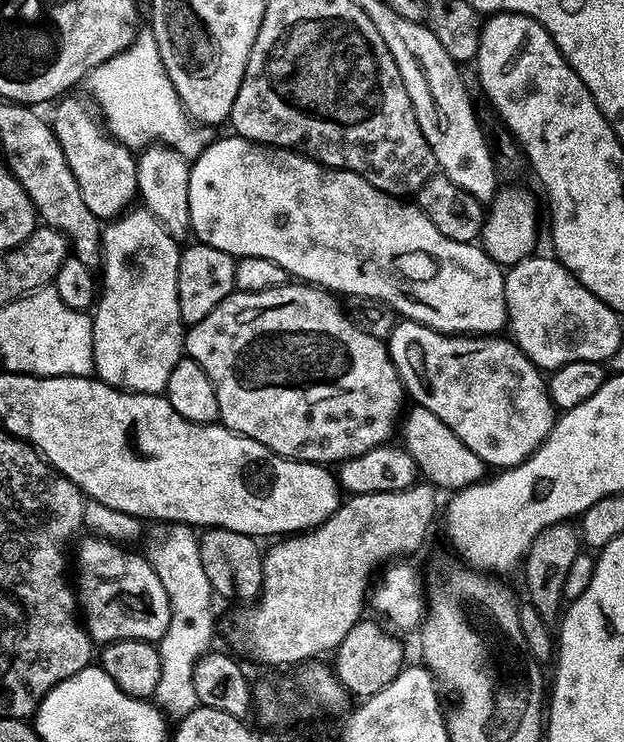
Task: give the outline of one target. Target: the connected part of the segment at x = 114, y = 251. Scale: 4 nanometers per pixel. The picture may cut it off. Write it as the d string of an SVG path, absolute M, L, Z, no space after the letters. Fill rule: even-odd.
M143 206L133 207L102 228L102 273L92 317L95 375L124 392L161 395L184 352L186 325L178 310L178 266L181 245Z

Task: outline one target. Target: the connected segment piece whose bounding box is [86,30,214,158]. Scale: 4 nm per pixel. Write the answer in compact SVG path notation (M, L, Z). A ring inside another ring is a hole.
M151 30L137 31L136 40L129 48L122 50L114 58L102 62L102 66L98 66L93 72L88 73L87 84L89 88L87 91L100 110L105 128L114 139L122 142L128 148L140 150L154 143L166 144L185 158L195 158L214 139L214 133L210 129L195 128L192 125L192 120L188 117L189 109L178 98L178 94L166 74L166 66L162 66L162 54L158 54L158 42Z

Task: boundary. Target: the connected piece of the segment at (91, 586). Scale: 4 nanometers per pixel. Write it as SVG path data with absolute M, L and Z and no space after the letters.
M95 534L87 538L89 540L79 541L80 549L78 544L74 552L74 591L78 597L82 623L89 636L100 646L113 644L115 640L159 642L162 634L166 634L166 626L170 626L170 602L166 598L166 590L162 590L162 582L158 582L158 574L154 574L151 564L141 553L139 556L132 552L136 550L125 550L121 545L110 540L101 540Z

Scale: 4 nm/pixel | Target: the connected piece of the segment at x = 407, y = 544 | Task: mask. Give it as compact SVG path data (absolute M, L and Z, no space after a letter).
M427 482L414 483L406 490L349 495L326 523L277 539L273 543L276 545L263 553L264 581L259 596L251 606L241 607L244 609L232 624L233 642L246 655L264 664L295 666L311 658L323 657L323 652L331 653L362 619L363 612L360 611L366 608L376 564L384 566L397 558L408 558L411 552L423 546L432 528L432 519L438 516L436 495L437 489Z

